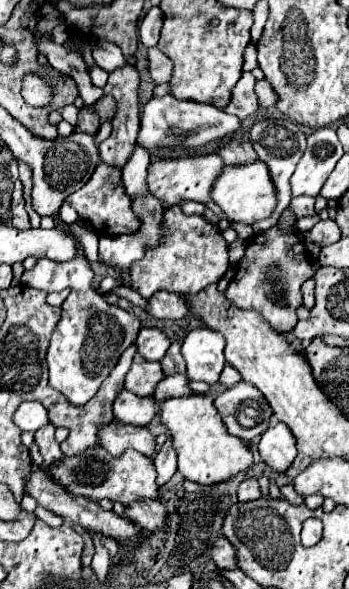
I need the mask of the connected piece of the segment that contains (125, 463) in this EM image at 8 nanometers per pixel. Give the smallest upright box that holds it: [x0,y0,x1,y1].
[49,448,161,506]

